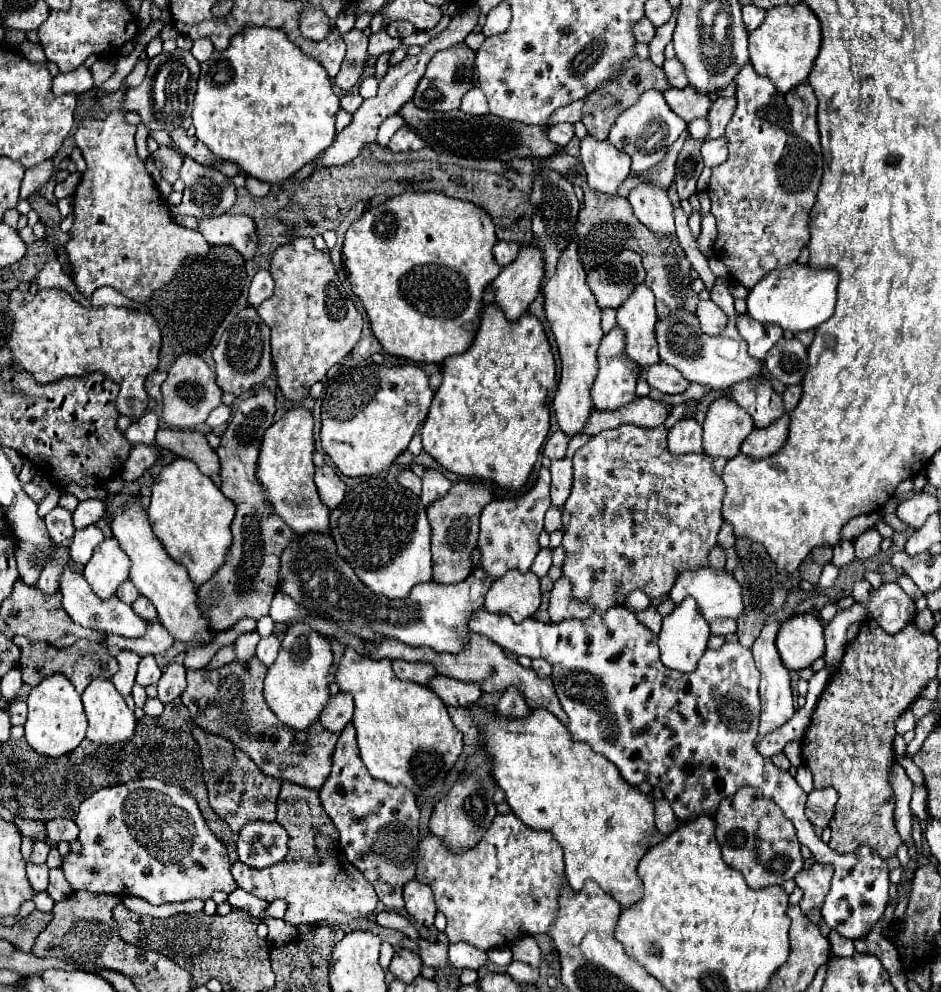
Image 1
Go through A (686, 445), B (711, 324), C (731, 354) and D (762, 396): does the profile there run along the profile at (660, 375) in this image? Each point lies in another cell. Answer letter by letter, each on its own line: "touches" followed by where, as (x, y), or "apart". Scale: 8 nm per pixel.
A: apart
B: apart
C: touches (676, 369)
D: apart

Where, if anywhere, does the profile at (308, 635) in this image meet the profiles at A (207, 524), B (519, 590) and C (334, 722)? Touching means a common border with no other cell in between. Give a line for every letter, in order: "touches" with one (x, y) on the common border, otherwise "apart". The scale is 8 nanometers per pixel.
A: apart
B: apart
C: touches (324, 707)

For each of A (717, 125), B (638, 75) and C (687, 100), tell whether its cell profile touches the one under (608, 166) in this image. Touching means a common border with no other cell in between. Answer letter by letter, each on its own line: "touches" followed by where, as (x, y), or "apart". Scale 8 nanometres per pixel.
A: apart
B: touches (596, 137)
C: apart

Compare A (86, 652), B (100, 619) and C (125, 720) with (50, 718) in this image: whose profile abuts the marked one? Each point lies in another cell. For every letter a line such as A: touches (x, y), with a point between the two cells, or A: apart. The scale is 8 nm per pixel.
A: touches (62, 675)
B: apart
C: touches (85, 714)

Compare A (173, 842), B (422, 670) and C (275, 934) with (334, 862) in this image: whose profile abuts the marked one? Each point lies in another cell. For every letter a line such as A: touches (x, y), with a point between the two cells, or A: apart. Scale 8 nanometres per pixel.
A: touches (232, 875)
B: apart
C: touches (288, 924)

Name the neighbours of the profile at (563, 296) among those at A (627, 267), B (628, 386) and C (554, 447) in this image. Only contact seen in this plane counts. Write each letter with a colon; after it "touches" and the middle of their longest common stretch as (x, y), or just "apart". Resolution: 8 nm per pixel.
A: touches (592, 292)
B: touches (595, 373)
C: touches (565, 433)

